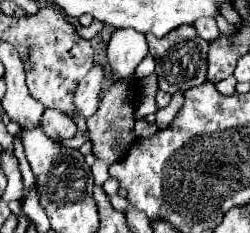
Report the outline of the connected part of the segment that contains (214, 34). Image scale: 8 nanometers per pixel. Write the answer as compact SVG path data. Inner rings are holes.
M196 20L194 24L192 24L194 28L196 28L196 32L198 32L198 36L202 36L204 40L216 40L218 36L220 36L220 30L218 30L218 26L216 26L216 20Z

